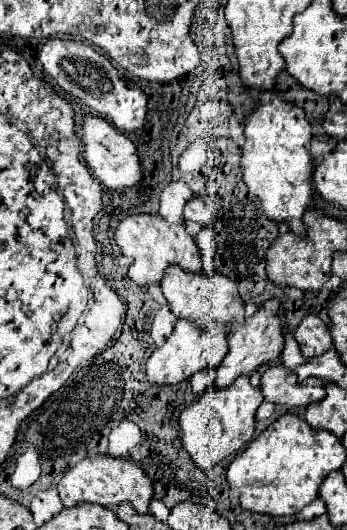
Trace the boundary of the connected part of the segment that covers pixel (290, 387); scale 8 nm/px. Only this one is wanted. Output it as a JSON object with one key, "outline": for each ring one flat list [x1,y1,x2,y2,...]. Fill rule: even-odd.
{"outline":[[284,365,266,367,262,373,260,389,264,393,264,401,288,407,306,407,310,403,322,401,326,395,324,381,316,381,314,377,310,377,308,381,298,383,296,373,284,369]]}

